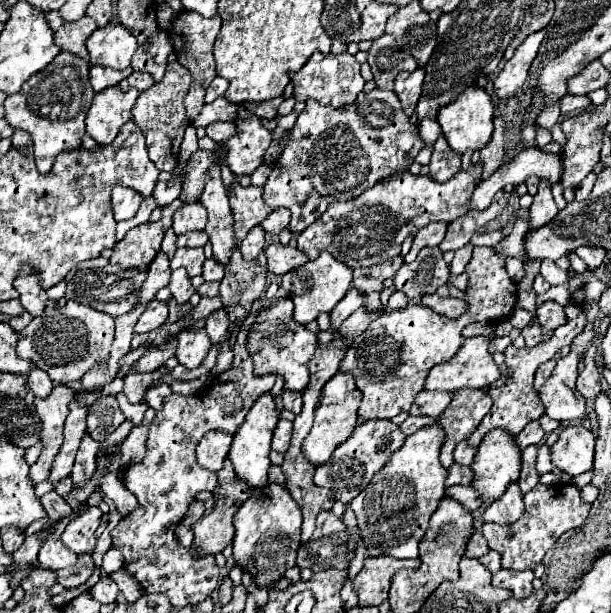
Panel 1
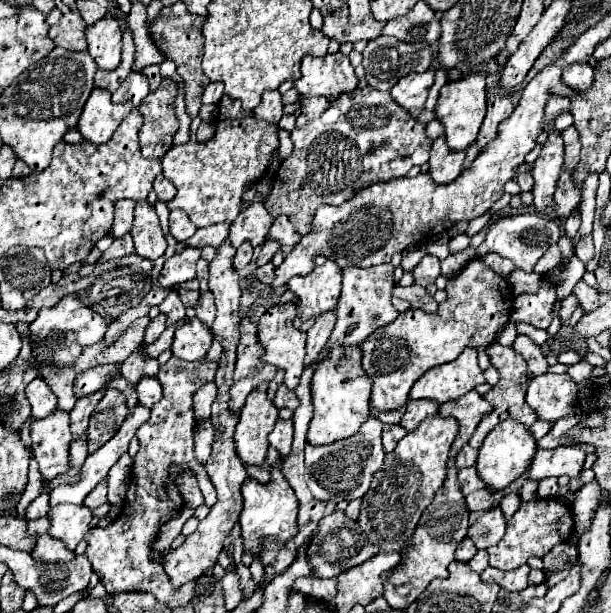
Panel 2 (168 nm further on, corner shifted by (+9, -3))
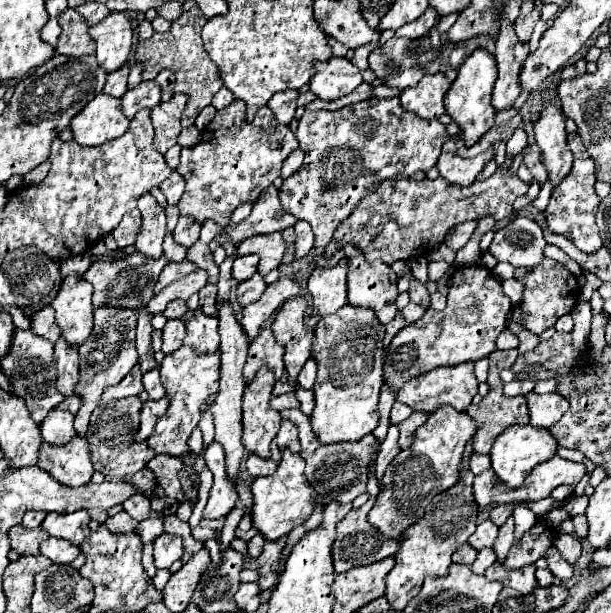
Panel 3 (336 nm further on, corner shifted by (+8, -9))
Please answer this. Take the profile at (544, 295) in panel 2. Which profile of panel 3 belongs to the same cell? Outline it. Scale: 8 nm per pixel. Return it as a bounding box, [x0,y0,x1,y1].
[515,259,579,335]

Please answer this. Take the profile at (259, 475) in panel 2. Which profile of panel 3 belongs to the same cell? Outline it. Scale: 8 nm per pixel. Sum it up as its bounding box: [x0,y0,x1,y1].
[247,455,277,477]

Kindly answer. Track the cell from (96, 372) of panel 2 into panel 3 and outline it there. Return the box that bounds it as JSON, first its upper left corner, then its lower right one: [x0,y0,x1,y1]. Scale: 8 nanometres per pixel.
[57,393,81,415]

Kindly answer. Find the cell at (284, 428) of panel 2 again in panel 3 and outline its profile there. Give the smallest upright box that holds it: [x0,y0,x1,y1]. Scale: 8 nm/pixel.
[277,419,301,453]

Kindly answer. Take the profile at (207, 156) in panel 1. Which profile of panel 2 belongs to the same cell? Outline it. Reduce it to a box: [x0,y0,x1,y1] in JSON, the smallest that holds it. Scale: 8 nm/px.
[162,95,278,227]

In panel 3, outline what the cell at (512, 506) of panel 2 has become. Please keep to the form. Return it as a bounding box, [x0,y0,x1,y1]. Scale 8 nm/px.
[495,517,515,559]

